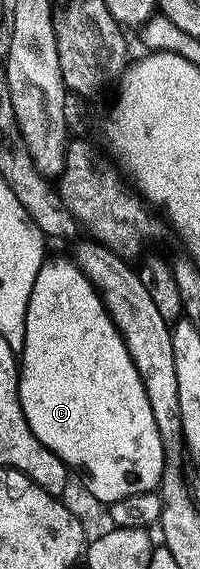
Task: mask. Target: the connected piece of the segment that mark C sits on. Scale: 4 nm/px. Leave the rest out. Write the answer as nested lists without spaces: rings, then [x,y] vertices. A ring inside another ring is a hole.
[[[51,258],[40,269],[40,277],[36,277],[36,289],[32,289],[32,301],[28,305],[26,324],[28,325],[28,333],[26,334],[24,349],[20,352],[22,380],[18,388],[20,389],[20,401],[24,409],[24,417],[28,417],[28,425],[32,429],[32,433],[49,451],[56,453],[56,457],[64,460],[67,467],[73,469],[77,474],[78,471],[82,474],[82,483],[86,486],[87,493],[98,503],[109,505],[116,501],[124,501],[124,497],[137,497],[139,493],[158,491],[161,488],[164,469],[166,468],[166,450],[164,449],[164,441],[160,437],[160,429],[156,429],[156,417],[152,417],[152,405],[146,392],[146,386],[128,353],[126,342],[116,329],[105,305],[102,304],[98,290],[88,281],[85,273],[69,258]]]

